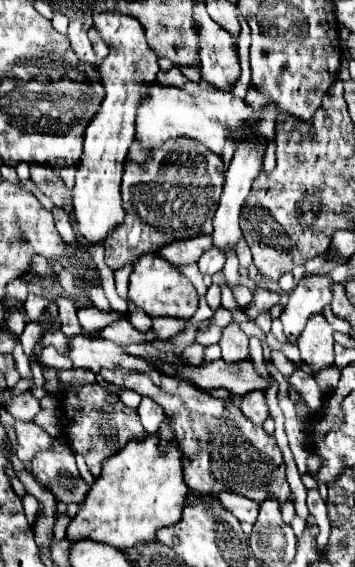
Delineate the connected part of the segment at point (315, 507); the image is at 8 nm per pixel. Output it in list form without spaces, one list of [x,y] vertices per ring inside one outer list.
[[[310,489],[308,491],[306,504],[310,515],[316,519],[316,525],[320,527],[320,533],[318,533],[318,549],[324,549],[326,543],[328,543],[328,535],[330,535],[330,519],[328,519],[326,503],[324,503],[322,495],[318,493],[318,489]]]

